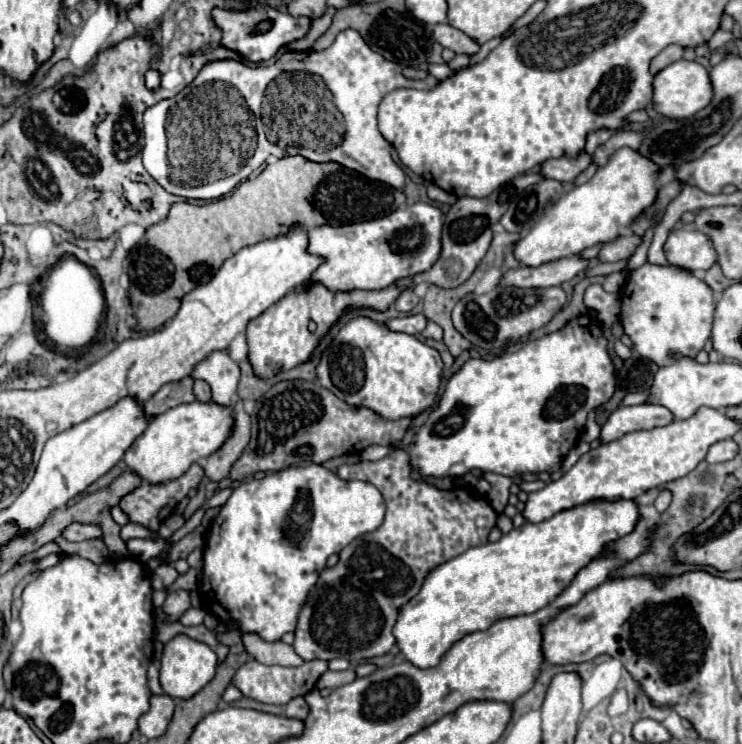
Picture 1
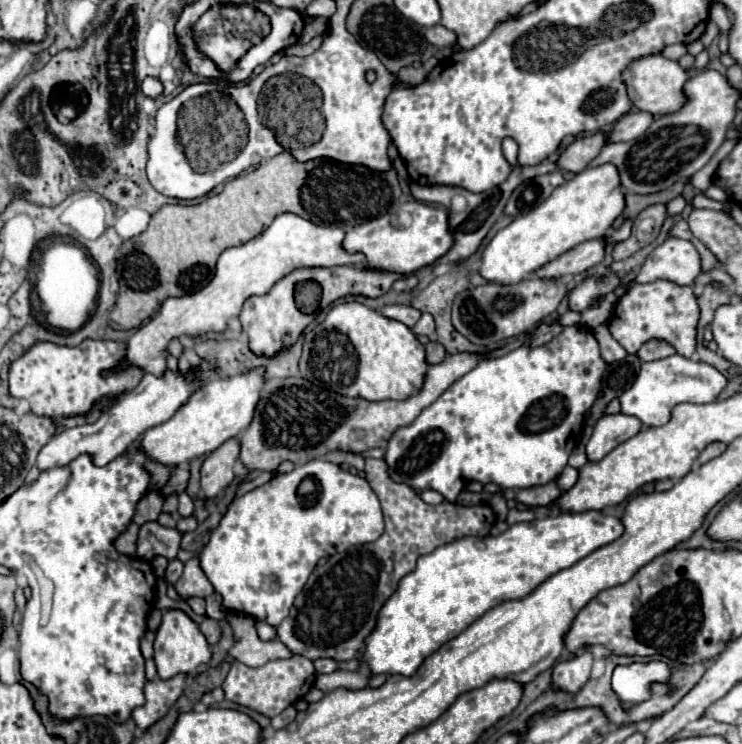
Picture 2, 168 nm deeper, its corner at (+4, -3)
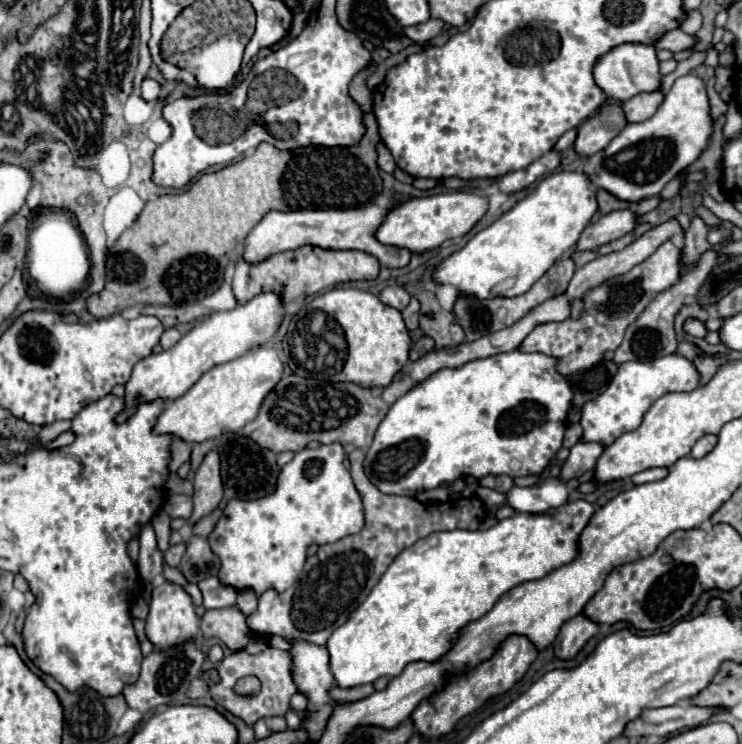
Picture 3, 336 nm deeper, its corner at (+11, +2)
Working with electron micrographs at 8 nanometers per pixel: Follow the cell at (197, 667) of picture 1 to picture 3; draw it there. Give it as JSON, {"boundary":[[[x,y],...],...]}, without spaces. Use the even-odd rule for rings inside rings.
{"boundary":[[[161,583],[151,593],[149,617],[147,617],[147,639],[153,643],[155,651],[167,651],[175,645],[195,641],[199,635],[199,619],[195,615],[191,597],[183,591],[183,587],[173,583]]]}

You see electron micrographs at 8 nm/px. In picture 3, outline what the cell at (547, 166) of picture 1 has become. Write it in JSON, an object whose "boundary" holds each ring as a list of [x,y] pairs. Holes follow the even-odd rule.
{"boundary":[[[603,105],[599,113],[579,125],[573,149],[579,157],[591,157],[597,151],[603,151],[609,141],[621,133],[625,125],[627,119],[619,105]]]}

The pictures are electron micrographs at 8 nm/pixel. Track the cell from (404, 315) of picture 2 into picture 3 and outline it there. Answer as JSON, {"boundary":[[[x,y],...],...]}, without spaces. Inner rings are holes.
{"boundary":[[[393,285],[393,287],[385,287],[385,289],[381,291],[379,299],[381,299],[381,303],[385,303],[385,305],[397,309],[397,311],[403,311],[403,309],[409,305],[409,299],[411,299],[411,297],[409,297],[409,293],[407,293],[403,287]]]}

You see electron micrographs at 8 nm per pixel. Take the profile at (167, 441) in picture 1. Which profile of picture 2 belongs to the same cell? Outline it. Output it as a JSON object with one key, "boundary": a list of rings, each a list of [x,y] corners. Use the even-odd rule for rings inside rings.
{"boundary":[[[258,366],[236,376],[212,378],[206,386],[196,390],[190,396],[188,404],[184,404],[168,422],[146,430],[138,446],[150,458],[168,466],[178,466],[214,452],[226,440],[236,438],[252,422],[260,392],[264,388],[264,374],[264,366]]]}

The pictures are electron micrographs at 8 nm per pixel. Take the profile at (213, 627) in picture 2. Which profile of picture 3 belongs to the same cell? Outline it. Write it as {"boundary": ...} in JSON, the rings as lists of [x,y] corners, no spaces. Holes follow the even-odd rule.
{"boundary":[[[213,609],[201,617],[203,637],[219,637],[231,651],[245,649],[251,631],[237,609]]]}

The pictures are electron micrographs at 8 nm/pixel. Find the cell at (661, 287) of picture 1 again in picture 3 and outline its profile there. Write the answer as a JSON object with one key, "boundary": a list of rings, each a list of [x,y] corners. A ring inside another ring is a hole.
{"boundary":[[[509,351],[509,353],[499,353],[493,357],[485,357],[485,359],[475,359],[459,369],[441,369],[435,375],[427,377],[425,381],[421,381],[415,389],[411,389],[409,393],[405,393],[403,397],[399,397],[393,407],[389,409],[387,417],[381,421],[381,425],[377,427],[375,433],[375,441],[367,451],[365,457],[365,473],[369,475],[369,479],[383,491],[389,495],[415,495],[419,491],[427,491],[427,489],[435,489],[441,485],[447,485],[455,479],[459,479],[461,475],[471,475],[471,477],[485,477],[485,475],[509,475],[509,477],[527,477],[527,475],[539,475],[549,461],[557,455],[557,451],[561,449],[563,443],[563,433],[565,433],[565,421],[567,421],[567,411],[571,407],[573,401],[573,389],[571,383],[567,381],[565,375],[561,375],[557,371],[557,361],[553,357],[547,357],[543,353],[525,353],[525,351]]]}

